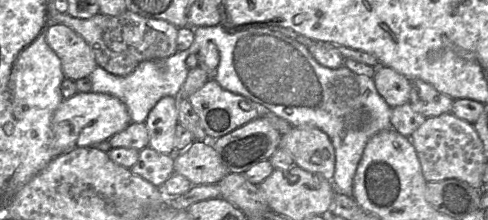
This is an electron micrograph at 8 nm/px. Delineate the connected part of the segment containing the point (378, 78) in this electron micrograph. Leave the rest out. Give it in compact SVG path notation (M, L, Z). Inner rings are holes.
M379 65L373 80L378 93L391 108L409 102L411 84L404 75L390 67Z

